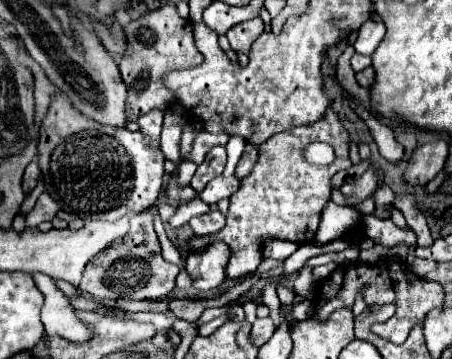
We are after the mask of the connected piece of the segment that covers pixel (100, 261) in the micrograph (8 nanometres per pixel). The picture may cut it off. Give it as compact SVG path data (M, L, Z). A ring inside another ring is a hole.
M145 211L131 217L131 229L129 237L115 239L107 249L99 251L85 267L83 279L81 279L81 293L91 295L95 301L111 305L119 297L129 299L159 299L173 291L175 277L179 273L179 267L173 263L167 263L163 255L159 253L159 239L153 231L153 213Z

